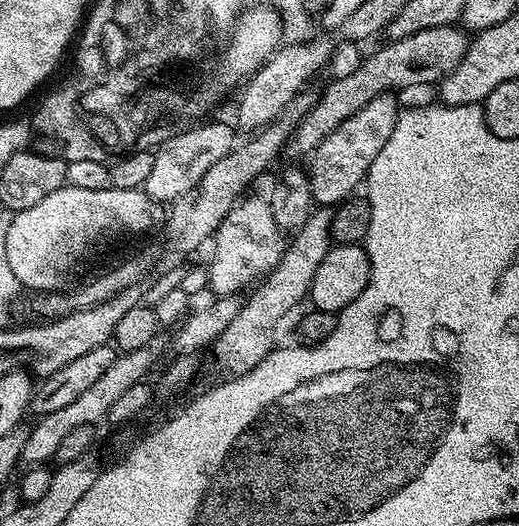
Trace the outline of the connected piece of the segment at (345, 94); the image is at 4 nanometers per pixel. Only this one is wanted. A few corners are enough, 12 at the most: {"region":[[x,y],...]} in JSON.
{"region":[[428,27],[363,56],[302,116],[285,156],[305,158],[376,95],[437,86],[468,33]]}

